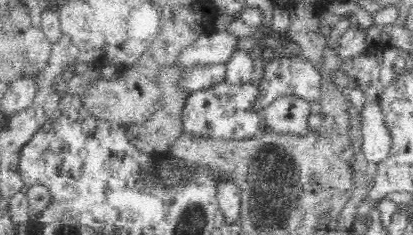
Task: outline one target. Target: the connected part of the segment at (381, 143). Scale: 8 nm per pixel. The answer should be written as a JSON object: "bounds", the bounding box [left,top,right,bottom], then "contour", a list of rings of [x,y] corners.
{"bounds":[361,101,392,166],"contour":[[[365,101],[361,112],[361,131],[363,153],[371,166],[382,163],[392,149],[392,134],[386,125],[378,103]]]}

